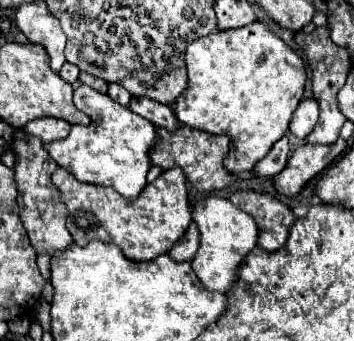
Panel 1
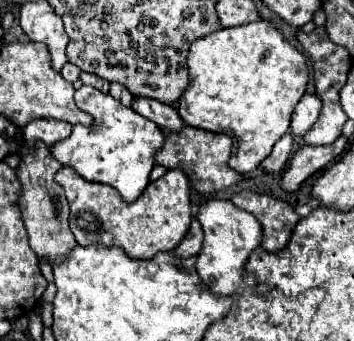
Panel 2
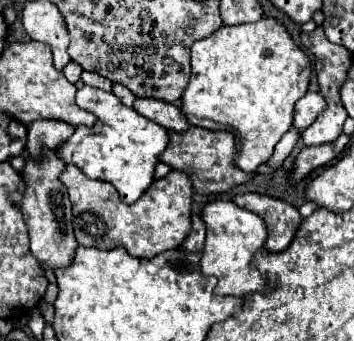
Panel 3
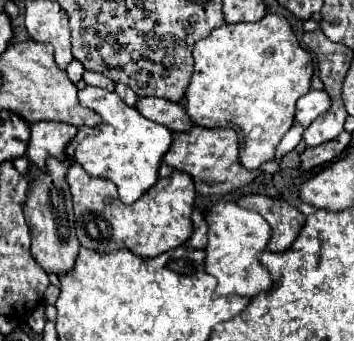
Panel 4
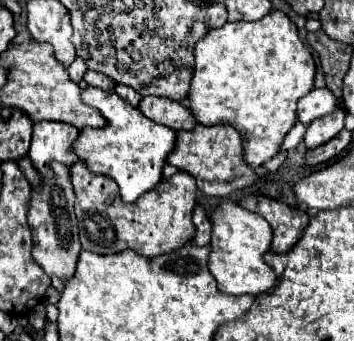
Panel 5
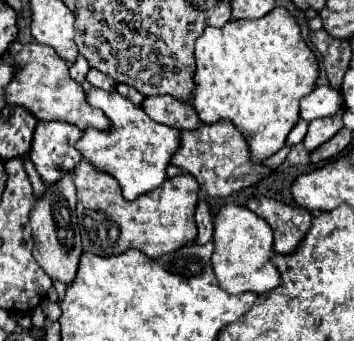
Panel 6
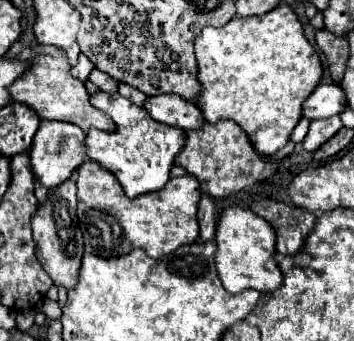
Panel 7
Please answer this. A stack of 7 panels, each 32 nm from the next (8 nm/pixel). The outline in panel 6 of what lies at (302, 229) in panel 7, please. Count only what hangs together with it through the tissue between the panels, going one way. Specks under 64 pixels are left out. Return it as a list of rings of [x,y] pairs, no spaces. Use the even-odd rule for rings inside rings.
[[[250,198],[246,208],[262,216],[274,230],[274,252],[288,254],[296,250],[300,238],[308,232],[312,224],[312,214],[298,206],[288,206],[270,198]]]

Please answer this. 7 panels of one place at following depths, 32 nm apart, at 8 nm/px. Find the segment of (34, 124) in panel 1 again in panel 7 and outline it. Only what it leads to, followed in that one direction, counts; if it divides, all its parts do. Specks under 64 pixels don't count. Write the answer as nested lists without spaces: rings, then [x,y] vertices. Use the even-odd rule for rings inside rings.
[[[40,120],[38,132],[36,132],[36,136],[32,140],[32,148],[30,148],[30,162],[32,162],[32,168],[38,176],[38,180],[46,188],[56,188],[58,184],[62,184],[86,160],[86,148],[82,146],[84,134],[86,132],[80,130],[76,124]]]

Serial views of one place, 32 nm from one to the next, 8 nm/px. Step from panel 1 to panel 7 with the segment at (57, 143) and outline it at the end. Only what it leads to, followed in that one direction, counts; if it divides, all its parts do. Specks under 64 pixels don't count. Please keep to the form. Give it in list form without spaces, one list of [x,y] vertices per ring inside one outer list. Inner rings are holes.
[[[100,90],[96,94],[90,94],[90,104],[98,110],[104,110],[104,114],[108,114],[110,118],[114,118],[116,130],[114,132],[88,130],[84,138],[86,156],[92,162],[106,168],[108,172],[112,172],[128,198],[160,190],[170,180],[170,168],[174,166],[174,156],[184,148],[184,130],[164,126],[152,120],[144,108],[132,104],[118,92],[108,94]]]

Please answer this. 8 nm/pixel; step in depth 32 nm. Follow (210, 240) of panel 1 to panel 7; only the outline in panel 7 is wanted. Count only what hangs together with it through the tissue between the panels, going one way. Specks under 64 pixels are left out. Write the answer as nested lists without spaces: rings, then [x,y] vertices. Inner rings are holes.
[[[228,206],[216,224],[216,272],[224,288],[232,294],[242,290],[258,290],[258,292],[272,292],[282,282],[282,272],[274,262],[276,254],[276,234],[274,228],[254,214],[248,208]]]

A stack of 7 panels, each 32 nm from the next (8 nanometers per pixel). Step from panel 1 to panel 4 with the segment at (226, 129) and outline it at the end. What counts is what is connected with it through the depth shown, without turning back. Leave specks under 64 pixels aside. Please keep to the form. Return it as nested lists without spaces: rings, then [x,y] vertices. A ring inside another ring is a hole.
[[[266,14],[262,20],[252,22],[252,24],[244,24],[244,22],[242,22],[242,24],[224,24],[222,28],[216,28],[216,32],[212,32],[208,38],[198,40],[198,42],[194,44],[192,56],[194,56],[194,74],[192,74],[190,86],[188,86],[186,94],[184,94],[184,110],[186,110],[186,114],[190,116],[192,124],[204,126],[204,128],[232,128],[234,132],[238,132],[238,138],[240,138],[240,164],[242,164],[244,168],[248,168],[248,170],[256,170],[260,164],[272,160],[278,142],[282,140],[282,136],[284,136],[284,134],[292,128],[292,124],[294,124],[296,100],[310,90],[310,80],[312,80],[312,72],[314,72],[314,70],[312,70],[312,56],[310,56],[310,52],[306,52],[306,50],[298,44],[298,40],[296,40],[296,36],[294,36],[290,24],[288,24],[282,16],[278,16],[278,14]]]

